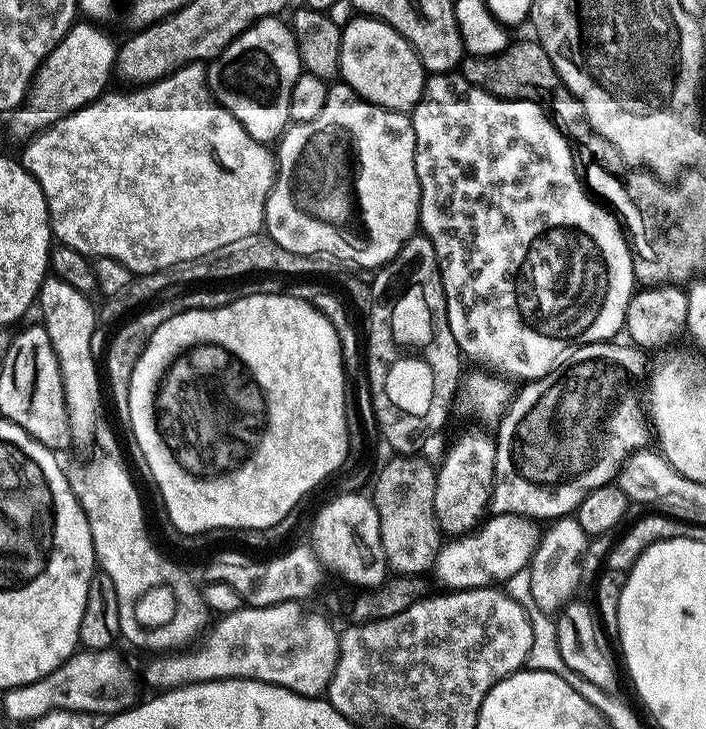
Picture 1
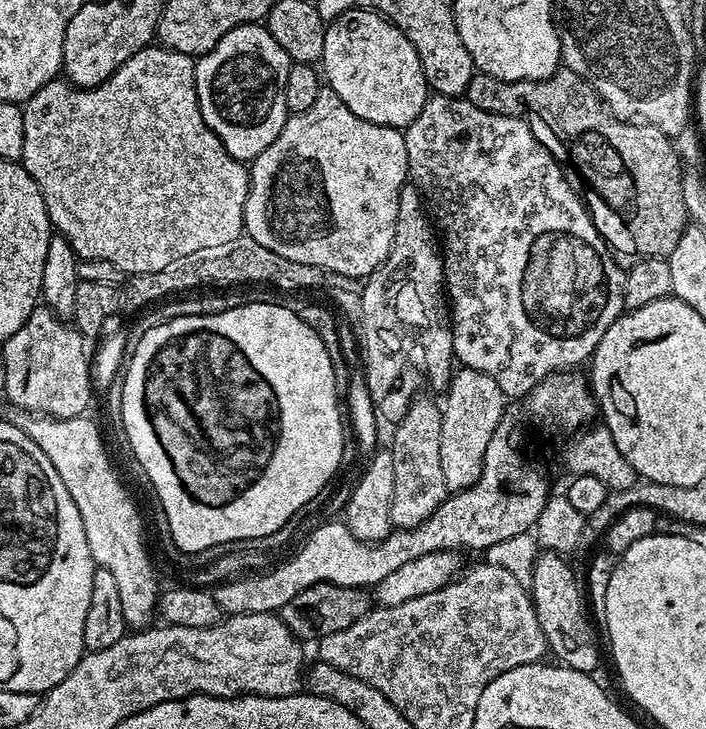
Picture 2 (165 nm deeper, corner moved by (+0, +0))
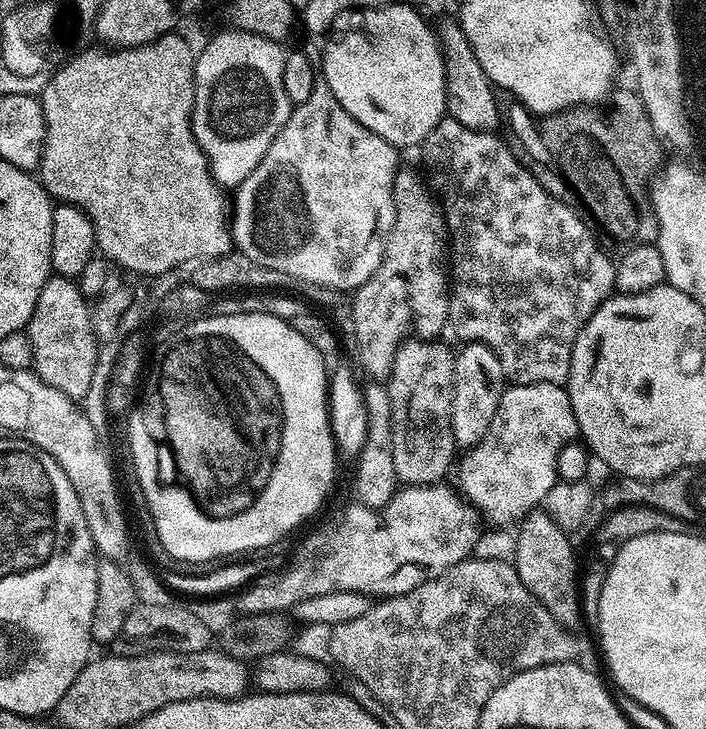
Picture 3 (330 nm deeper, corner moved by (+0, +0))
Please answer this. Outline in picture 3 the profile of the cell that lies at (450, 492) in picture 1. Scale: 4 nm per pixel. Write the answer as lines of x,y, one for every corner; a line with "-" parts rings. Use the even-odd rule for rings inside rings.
471,342
455,353
454,386
452,387
452,433
461,449
472,448
486,434
490,422
494,422
494,410
498,410
500,395
506,381
500,360
484,344

